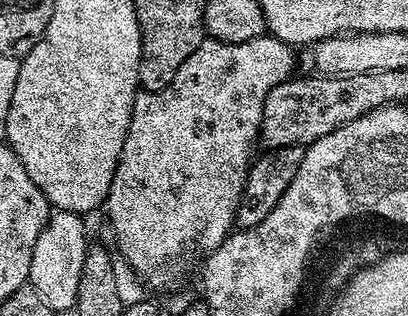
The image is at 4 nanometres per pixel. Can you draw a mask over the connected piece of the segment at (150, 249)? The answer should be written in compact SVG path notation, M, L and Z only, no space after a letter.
M265 36L255 38L242 44L230 44L229 42L214 42L206 40L198 48L194 48L192 55L174 72L174 80L166 88L158 92L149 90L137 93L132 105L132 119L130 128L126 132L126 140L122 144L120 159L114 172L114 180L108 189L106 199L106 211L108 210L108 222L112 225L112 230L116 233L116 246L120 249L122 257L128 261L128 266L149 286L152 290L164 290L167 286L172 286L180 278L180 273L184 270L184 265L188 262L191 254L196 254L199 250L211 252L217 250L220 245L227 240L228 235L233 233L236 210L240 207L240 197L244 191L244 185L248 179L248 171L254 161L252 149L258 146L260 137L260 121L264 115L264 101L266 96L275 86L288 81L293 77L296 66L296 58L293 47L281 38Z

